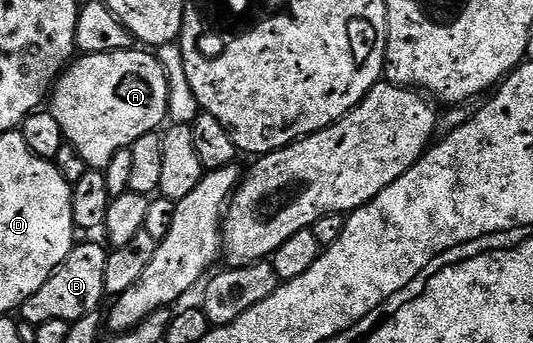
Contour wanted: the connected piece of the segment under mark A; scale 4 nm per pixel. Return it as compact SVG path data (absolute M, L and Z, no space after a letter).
M146 49L82 55L75 58L58 76L48 99L48 110L52 117L56 117L60 129L64 129L66 142L72 144L76 153L80 153L80 157L84 157L87 168L90 169L104 169L116 153L127 150L133 143L140 141L140 137L155 134L167 122L167 109L166 74L157 54Z

